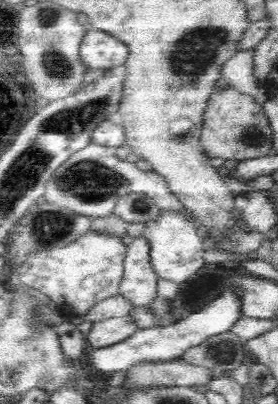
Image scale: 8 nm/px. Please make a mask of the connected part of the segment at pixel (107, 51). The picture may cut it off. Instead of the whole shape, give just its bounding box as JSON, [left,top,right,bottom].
[78,27,127,69]

